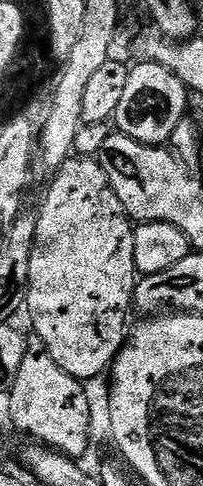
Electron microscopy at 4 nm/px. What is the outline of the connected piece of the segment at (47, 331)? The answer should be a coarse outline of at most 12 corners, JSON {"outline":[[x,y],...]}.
{"outline":[[93,157],[37,215],[27,307],[90,381],[125,343],[134,224]]}

